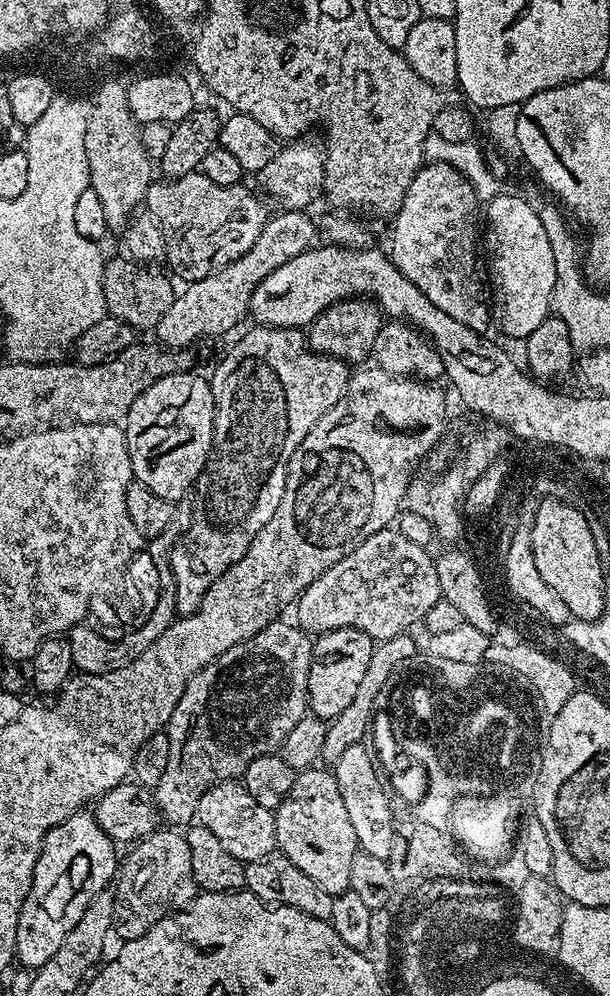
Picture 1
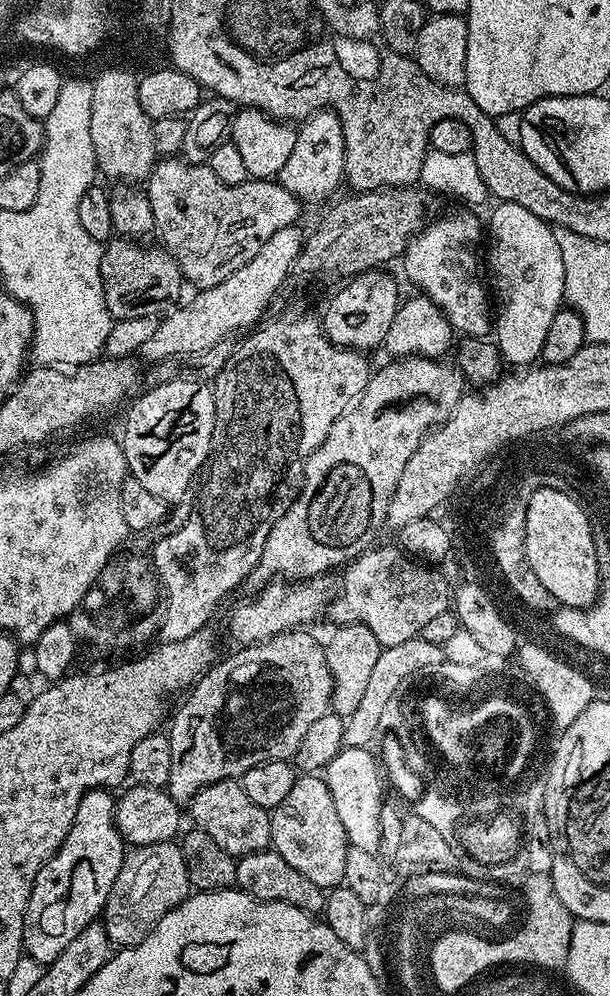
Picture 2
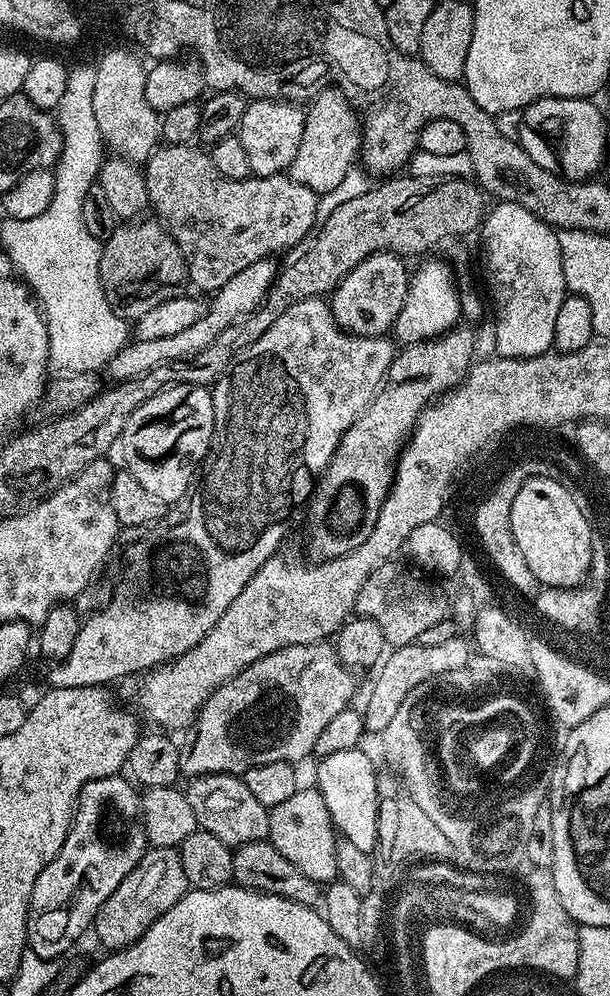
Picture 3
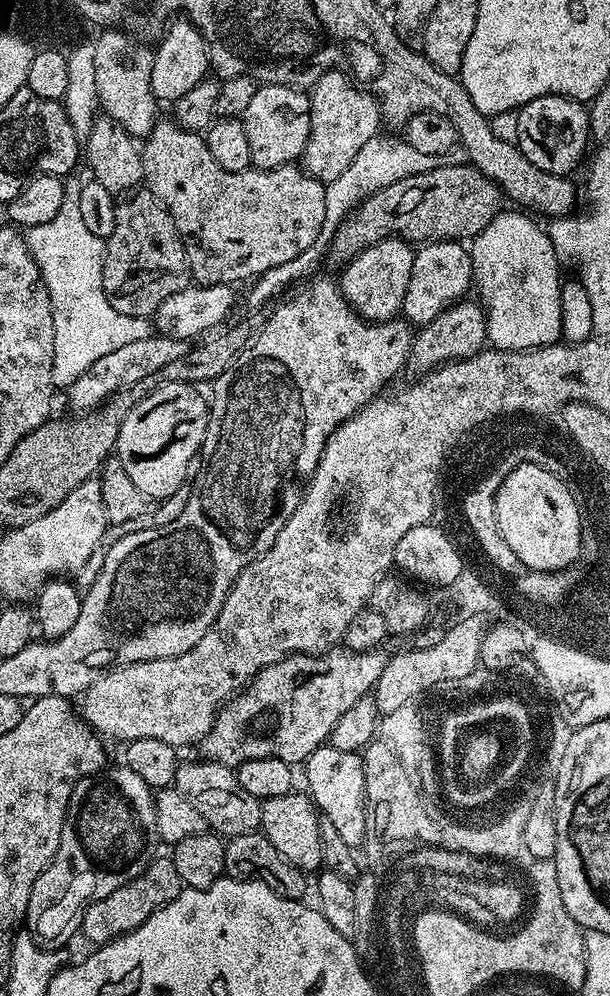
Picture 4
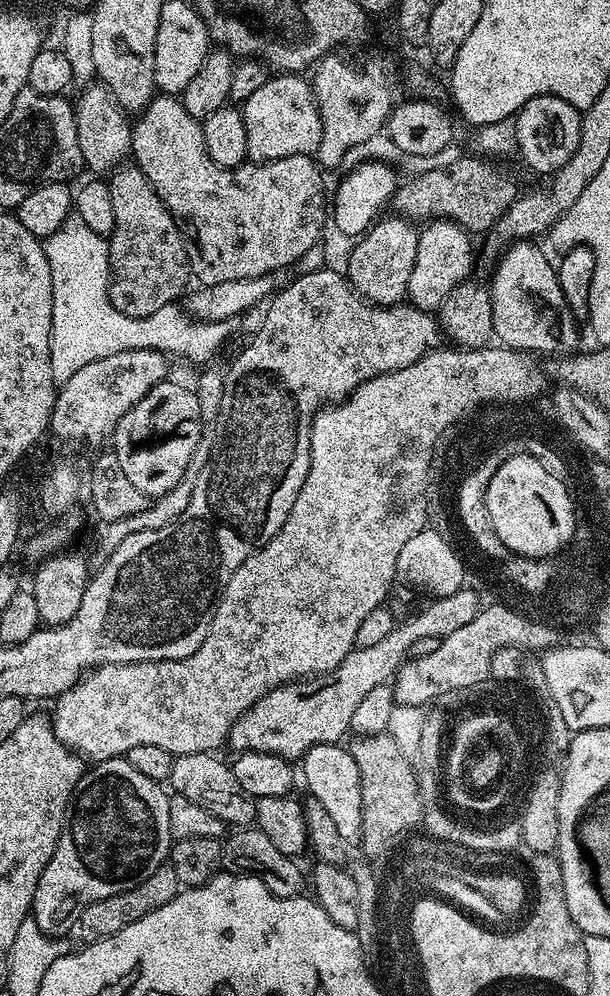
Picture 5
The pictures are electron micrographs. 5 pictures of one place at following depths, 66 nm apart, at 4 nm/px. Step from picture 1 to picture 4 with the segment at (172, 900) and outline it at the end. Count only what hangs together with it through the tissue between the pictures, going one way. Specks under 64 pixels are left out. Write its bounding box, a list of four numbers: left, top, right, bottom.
[80,855,182,946]

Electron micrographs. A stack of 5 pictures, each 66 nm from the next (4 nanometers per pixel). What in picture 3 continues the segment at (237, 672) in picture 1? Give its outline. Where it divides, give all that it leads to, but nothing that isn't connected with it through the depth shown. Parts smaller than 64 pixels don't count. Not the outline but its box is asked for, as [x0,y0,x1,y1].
[179,642,356,778]

